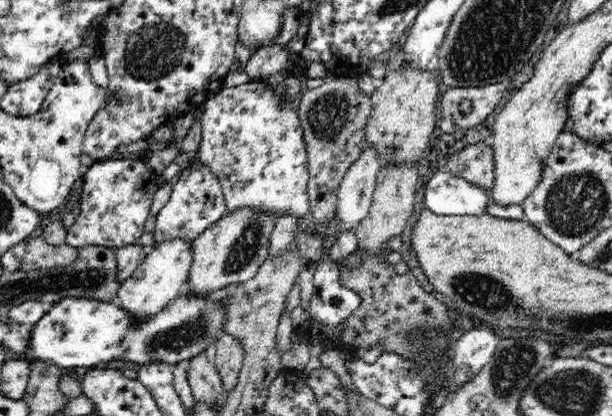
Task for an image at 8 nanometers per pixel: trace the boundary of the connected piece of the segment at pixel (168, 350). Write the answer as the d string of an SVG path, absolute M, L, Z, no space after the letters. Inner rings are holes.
M179 295L167 309L154 315L144 322L137 322L135 318L119 308L112 301L99 301L91 297L63 297L55 301L49 311L42 315L33 325L27 345L28 360L43 360L62 368L105 366L109 361L133 361L133 363L149 363L149 361L164 361L174 366L179 361L189 360L193 355L206 351L211 343L216 341L215 335L221 331L221 323L225 321L225 308L221 302L216 302L205 308L207 298L203 296Z

